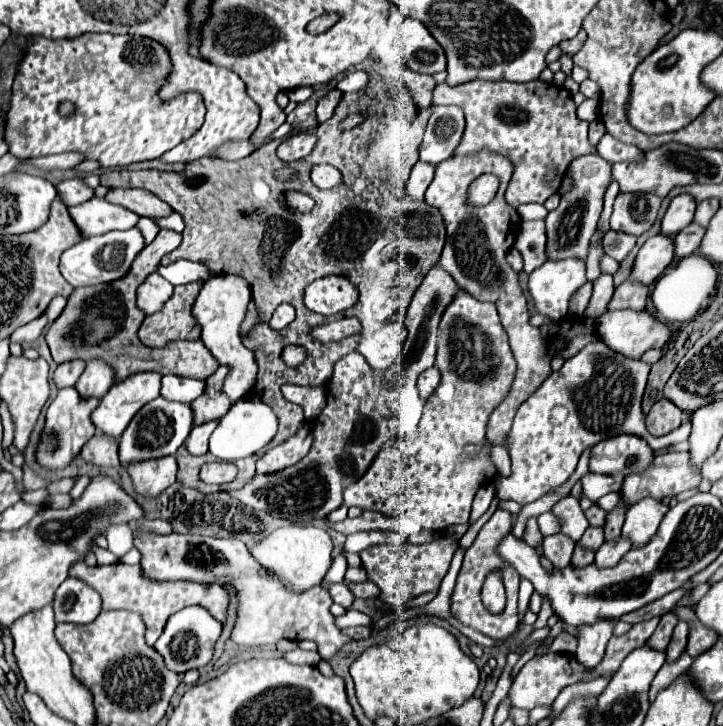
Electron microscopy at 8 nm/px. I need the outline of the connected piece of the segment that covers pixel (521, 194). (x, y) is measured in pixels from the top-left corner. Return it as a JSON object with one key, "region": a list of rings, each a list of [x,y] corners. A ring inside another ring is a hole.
{"region":[[[474,80],[474,82],[460,84],[460,86],[438,84],[434,88],[432,102],[434,104],[456,104],[464,110],[466,128],[462,134],[462,144],[458,144],[458,152],[454,152],[456,156],[472,156],[474,152],[488,150],[488,152],[494,152],[494,154],[500,154],[512,160],[514,172],[506,188],[506,202],[514,208],[528,204],[528,202],[544,204],[546,198],[558,192],[560,182],[570,162],[578,156],[594,152],[594,146],[590,146],[588,142],[588,122],[576,116],[576,104],[572,100],[572,94],[566,88],[560,88],[556,84],[548,84],[542,80],[532,80],[526,84],[486,82],[486,80]]]}

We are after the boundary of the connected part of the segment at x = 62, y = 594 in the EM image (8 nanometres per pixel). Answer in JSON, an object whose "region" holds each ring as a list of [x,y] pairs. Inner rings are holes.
{"region":[[[66,578],[54,594],[52,602],[56,622],[90,624],[102,610],[102,602],[96,590],[78,578]]]}

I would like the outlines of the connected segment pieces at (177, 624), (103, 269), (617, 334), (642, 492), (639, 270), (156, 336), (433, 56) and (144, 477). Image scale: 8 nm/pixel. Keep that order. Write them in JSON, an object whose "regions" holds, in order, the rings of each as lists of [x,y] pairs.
{"regions":[[[[186,606],[184,610],[170,616],[170,620],[166,622],[166,628],[164,628],[160,640],[154,644],[154,648],[164,656],[166,666],[170,670],[184,674],[190,668],[200,668],[210,662],[214,644],[216,644],[220,632],[222,632],[222,624],[218,624],[218,620],[214,620],[214,616],[208,614],[208,610],[204,610],[200,606]]],[[[130,228],[124,232],[112,230],[112,232],[106,232],[102,236],[86,238],[82,242],[74,244],[74,248],[68,248],[60,258],[60,272],[74,288],[112,282],[116,278],[122,278],[128,272],[132,260],[136,258],[136,254],[142,248],[144,248],[144,240],[136,228]]],[[[646,310],[604,312],[596,318],[596,332],[608,348],[634,360],[646,350],[662,348],[670,338],[670,330]]],[[[688,452],[658,454],[650,470],[626,476],[620,488],[624,508],[634,506],[646,496],[662,502],[664,498],[674,498],[684,490],[698,488],[702,476],[690,470],[688,458]]],[[[652,236],[640,248],[630,278],[640,280],[640,284],[650,286],[656,278],[666,270],[666,266],[674,260],[674,238],[668,236]]],[[[204,280],[176,286],[172,298],[156,314],[144,318],[138,336],[150,348],[160,348],[170,340],[196,340],[200,324],[192,314],[192,306],[204,286]]],[[[414,18],[402,22],[402,54],[412,72],[436,74],[446,70],[442,46],[430,36],[426,26]]],[[[174,456],[146,460],[128,466],[128,474],[132,478],[134,490],[142,498],[156,498],[160,492],[172,486],[176,482],[176,472],[178,472],[178,464]]]]}

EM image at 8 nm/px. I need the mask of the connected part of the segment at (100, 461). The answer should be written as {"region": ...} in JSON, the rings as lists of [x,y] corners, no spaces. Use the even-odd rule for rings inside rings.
{"region":[[[96,434],[94,438],[90,438],[82,452],[80,452],[82,460],[84,462],[90,462],[90,464],[96,464],[96,466],[120,466],[118,462],[118,442],[108,438],[108,436],[102,436],[102,434]]]}

